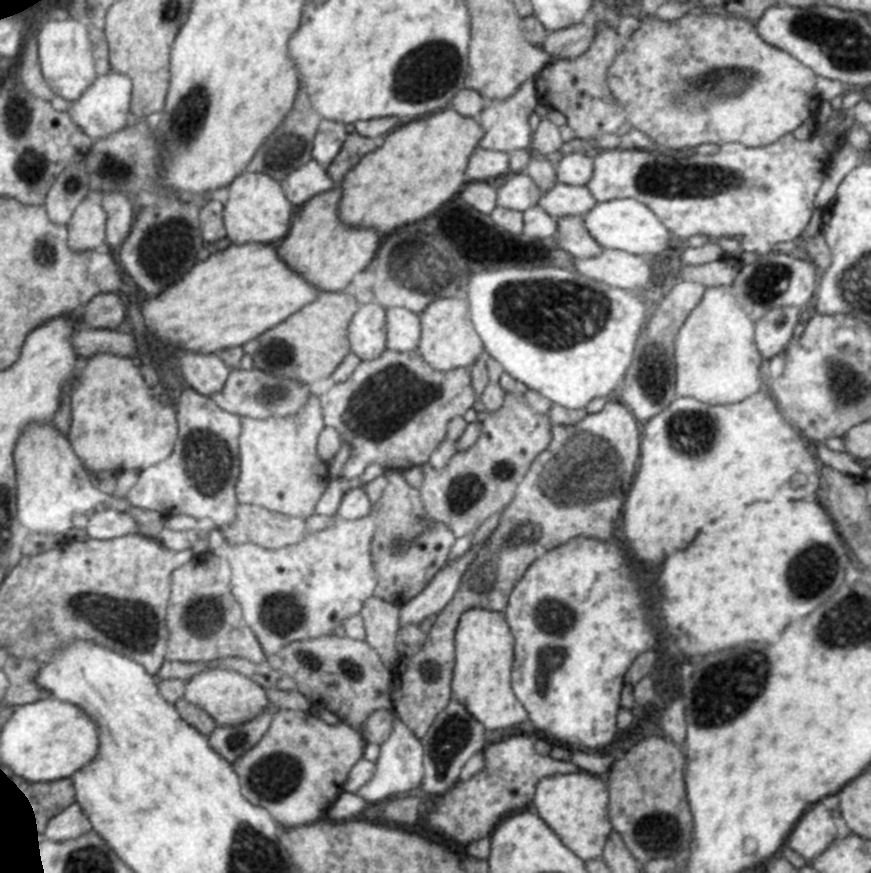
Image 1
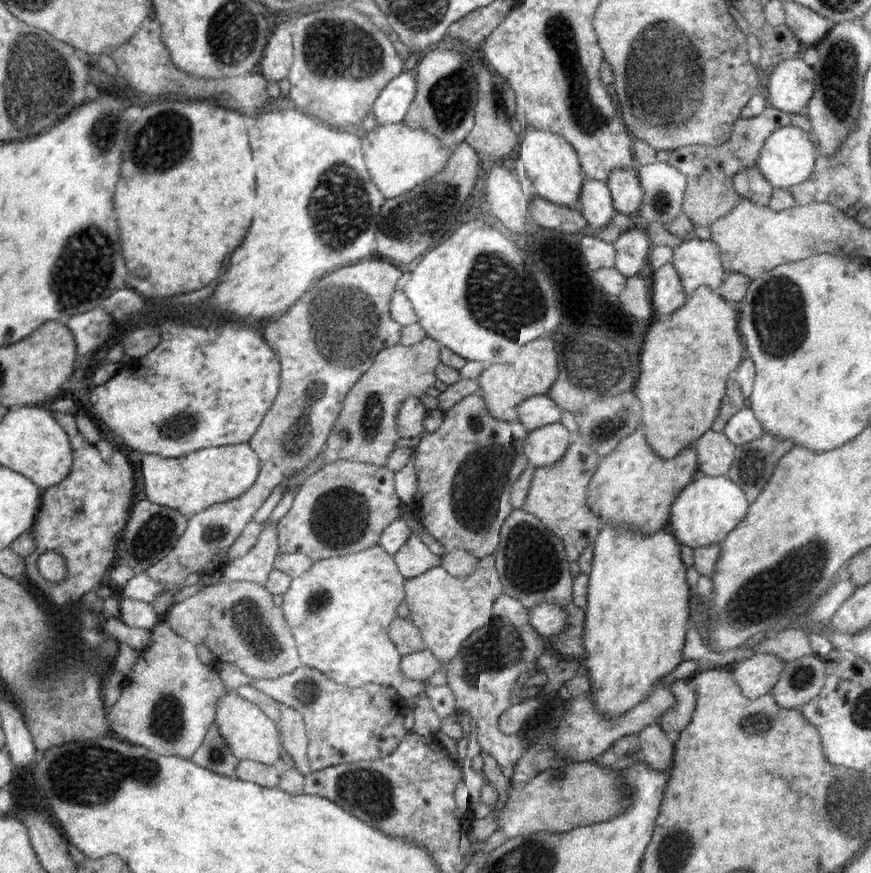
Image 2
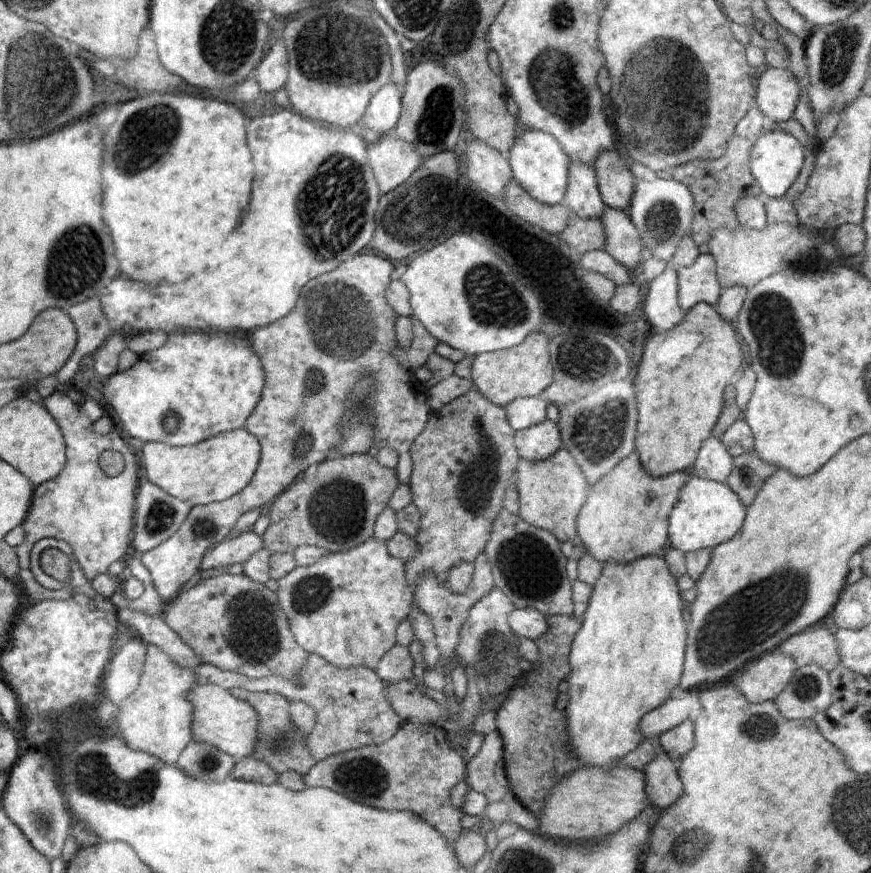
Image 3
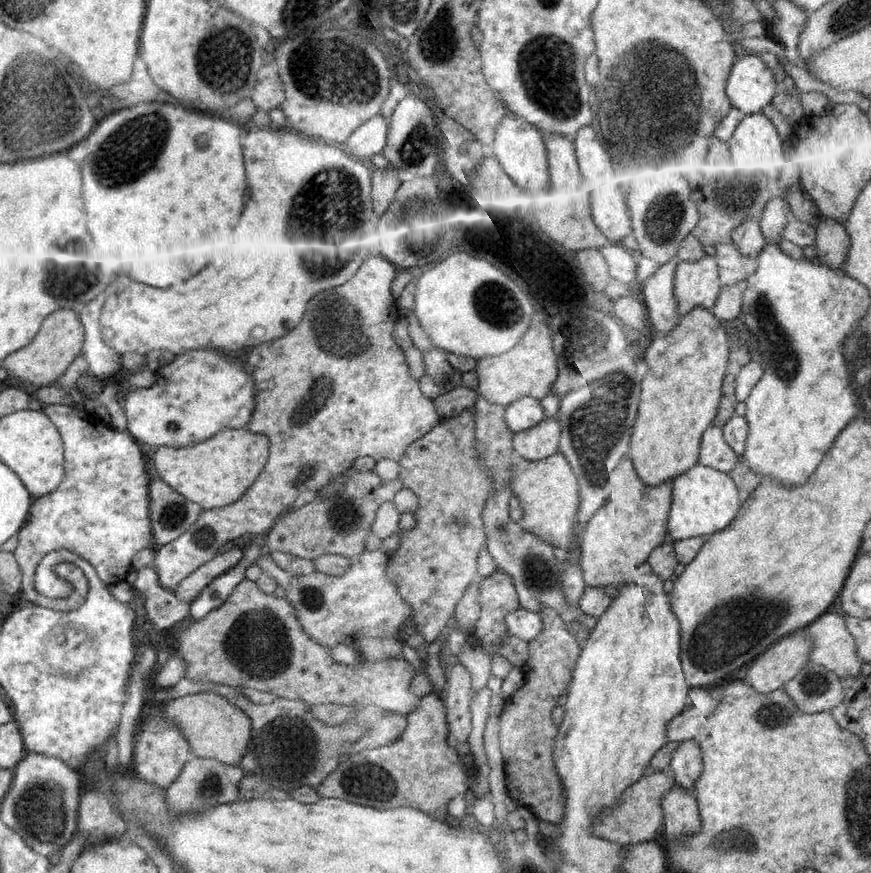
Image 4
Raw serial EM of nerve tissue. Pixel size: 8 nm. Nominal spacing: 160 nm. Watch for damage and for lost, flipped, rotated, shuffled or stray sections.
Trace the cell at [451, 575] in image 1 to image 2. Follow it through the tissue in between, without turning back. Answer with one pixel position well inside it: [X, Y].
[256, 567]

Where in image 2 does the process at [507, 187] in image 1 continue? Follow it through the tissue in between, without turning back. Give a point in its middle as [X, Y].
[633, 251]

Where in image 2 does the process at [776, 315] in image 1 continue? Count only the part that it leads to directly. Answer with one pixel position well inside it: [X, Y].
[391, 108]

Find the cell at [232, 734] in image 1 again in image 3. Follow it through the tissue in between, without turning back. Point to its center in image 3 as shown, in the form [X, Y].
[205, 763]

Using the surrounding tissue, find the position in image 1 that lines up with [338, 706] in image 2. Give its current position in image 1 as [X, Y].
[224, 619]

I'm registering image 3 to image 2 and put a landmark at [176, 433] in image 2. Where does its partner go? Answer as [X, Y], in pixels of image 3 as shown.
[177, 425]

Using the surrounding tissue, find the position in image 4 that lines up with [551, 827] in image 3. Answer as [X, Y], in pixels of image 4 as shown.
[560, 834]

